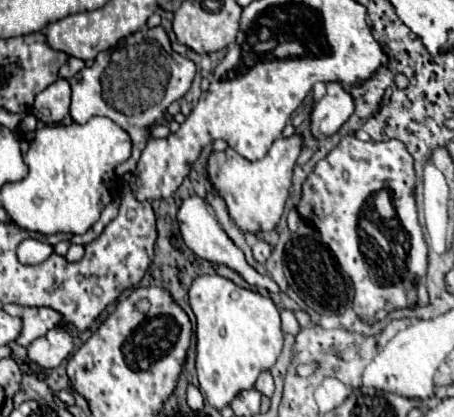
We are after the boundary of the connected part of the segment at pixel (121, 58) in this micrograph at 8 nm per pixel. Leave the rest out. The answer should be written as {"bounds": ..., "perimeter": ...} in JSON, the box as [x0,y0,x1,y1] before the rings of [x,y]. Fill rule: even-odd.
{"bounds":[70,27,196,175],"perimeter":[[[162,27],[142,29],[140,33],[120,41],[114,51],[102,51],[92,67],[80,69],[72,79],[72,105],[70,115],[76,123],[86,123],[94,115],[104,115],[120,125],[132,139],[132,155],[126,163],[116,167],[116,175],[132,173],[144,145],[148,143],[148,127],[164,119],[166,107],[184,97],[196,75],[194,63],[172,51],[168,35]],[[106,65],[106,67],[100,67]],[[158,79],[158,81],[156,81]]]}

